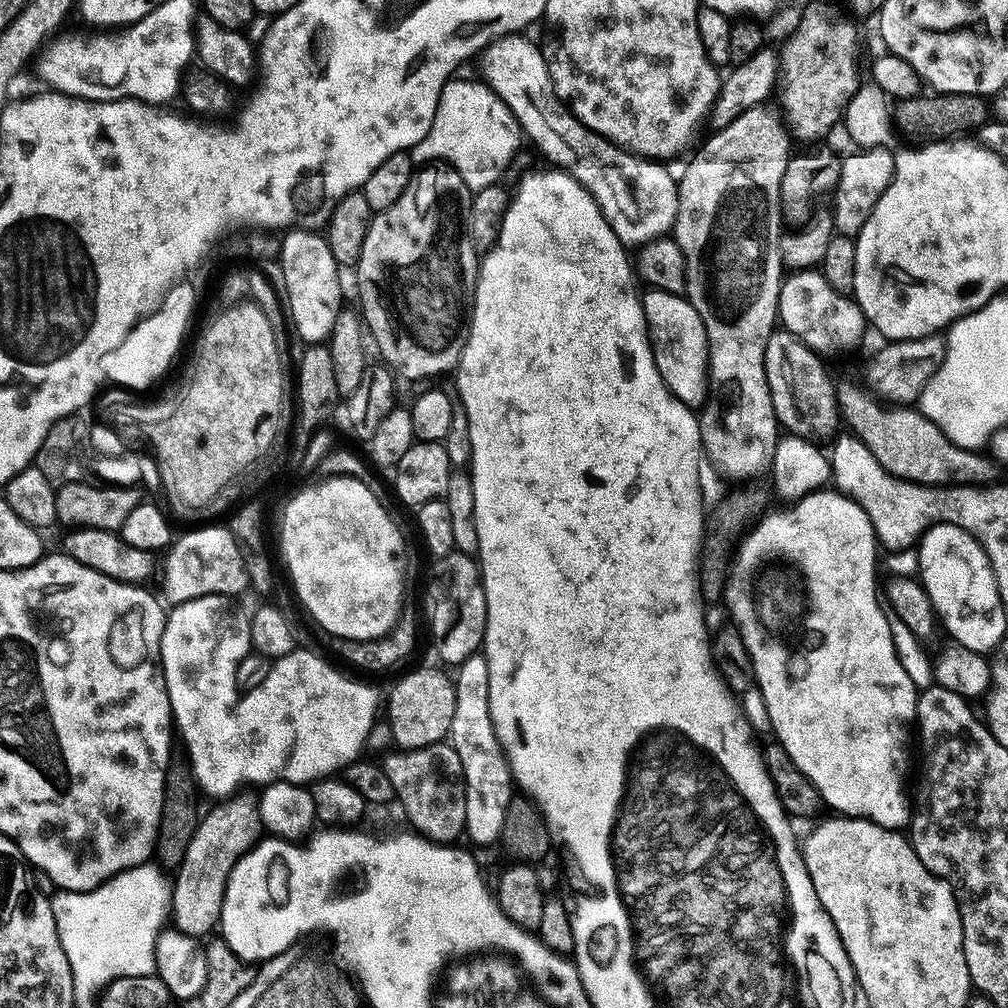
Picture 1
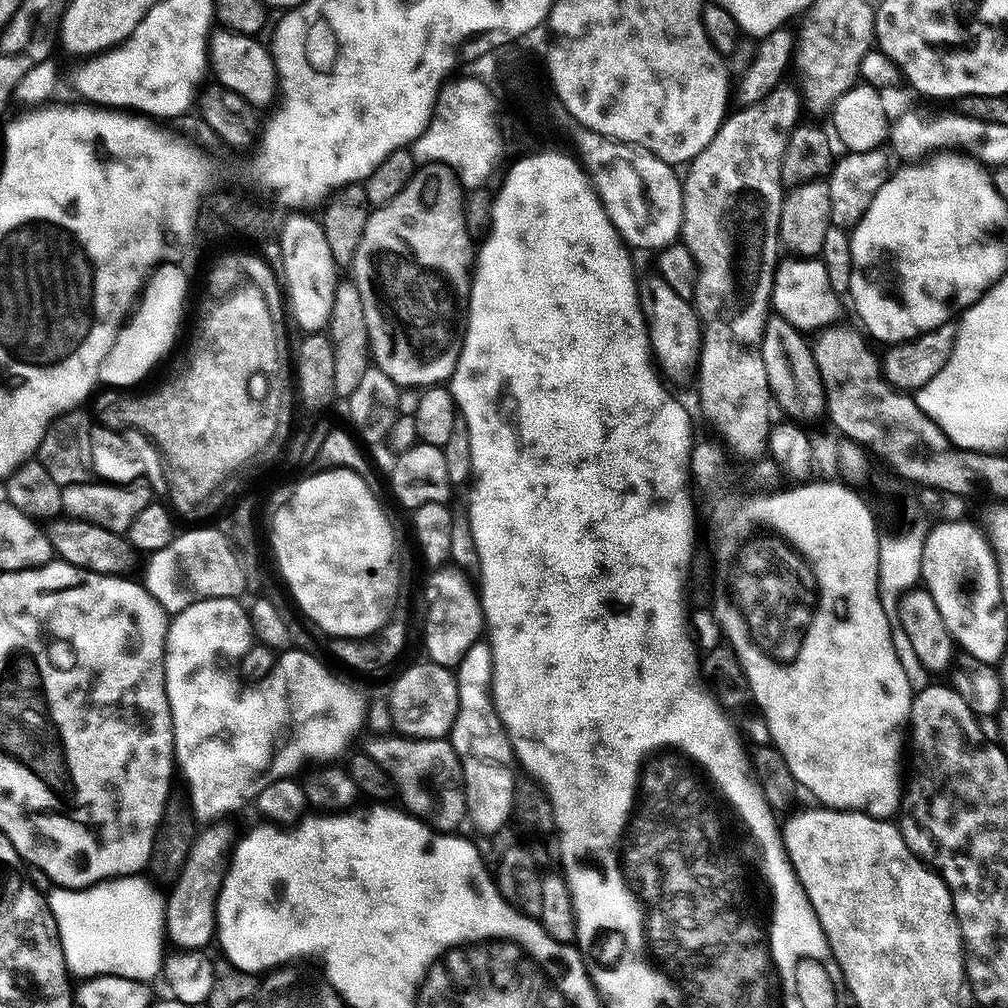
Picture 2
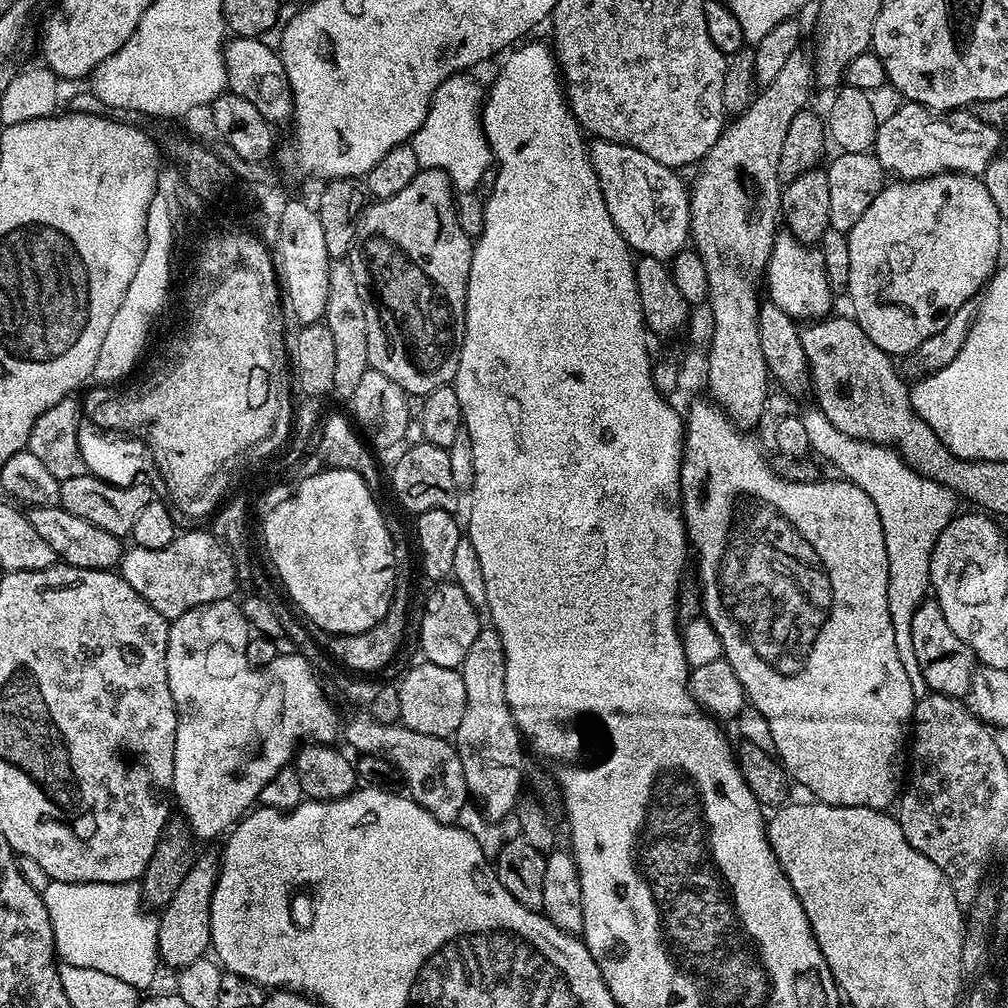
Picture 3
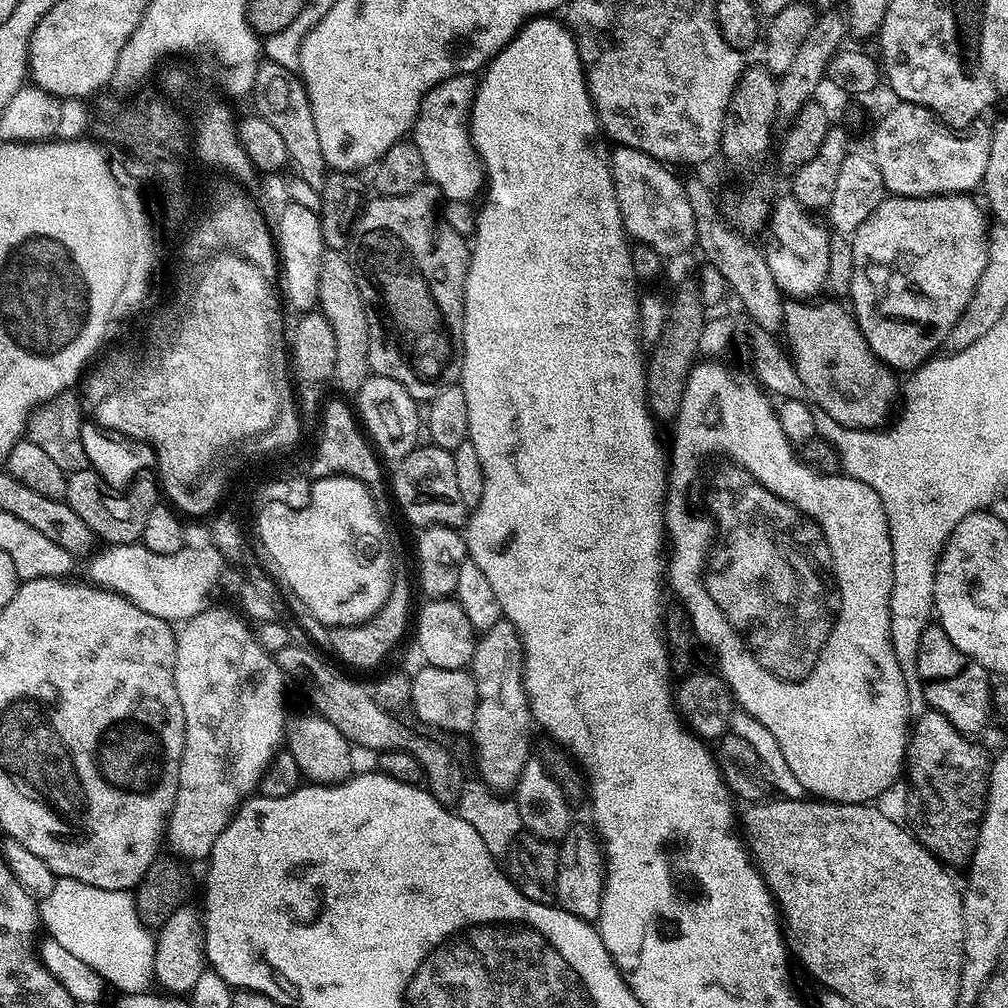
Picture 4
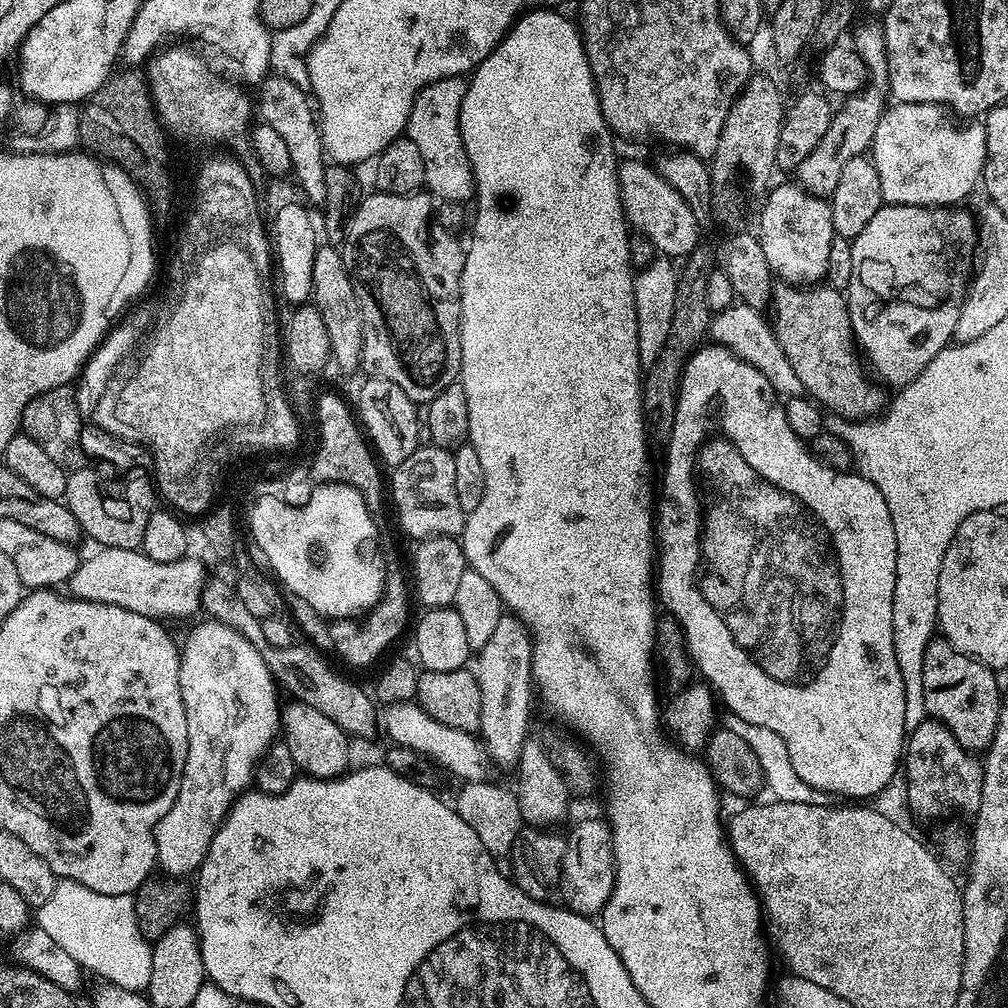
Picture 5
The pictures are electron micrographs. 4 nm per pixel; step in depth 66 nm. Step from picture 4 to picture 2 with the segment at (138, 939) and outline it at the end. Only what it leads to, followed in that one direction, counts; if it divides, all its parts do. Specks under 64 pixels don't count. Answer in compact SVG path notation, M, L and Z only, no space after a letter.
M143 875L117 876L92 884L89 888L53 887L47 893L48 908L56 923L62 942L64 957L69 973L73 977L93 978L96 976L121 976L131 980L152 982L161 975L166 955L166 929L164 927L165 897L151 884L151 879L143 880Z

